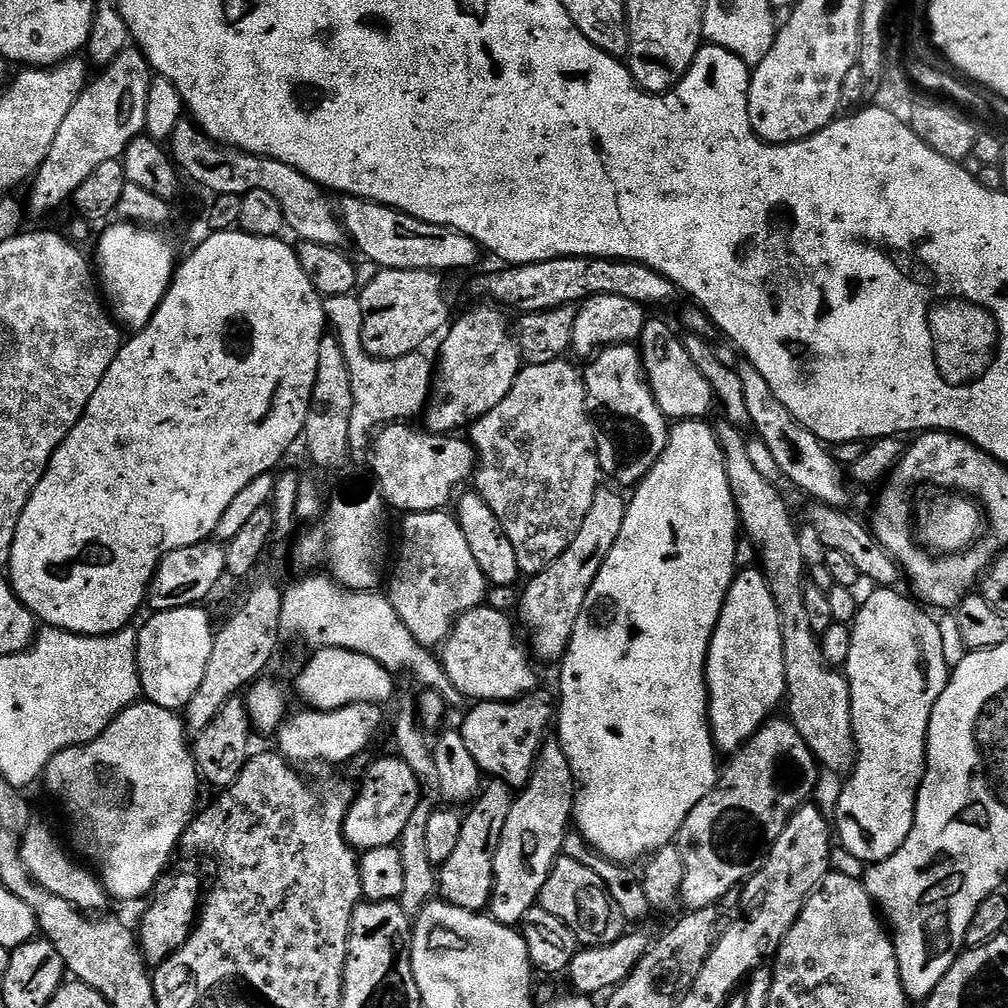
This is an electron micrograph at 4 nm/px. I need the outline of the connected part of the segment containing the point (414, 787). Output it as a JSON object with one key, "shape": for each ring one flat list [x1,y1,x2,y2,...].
{"shape":[[395,754,376,760,364,776,364,785,359,785,344,823,344,838,353,849,361,853,375,848,391,848,406,830,406,822,418,810,422,798,422,785,410,766]]}

